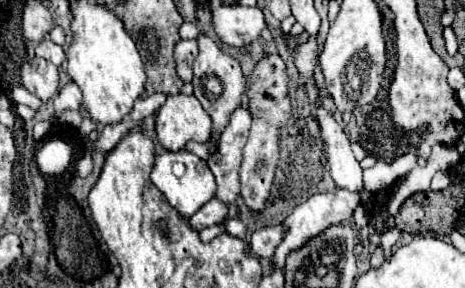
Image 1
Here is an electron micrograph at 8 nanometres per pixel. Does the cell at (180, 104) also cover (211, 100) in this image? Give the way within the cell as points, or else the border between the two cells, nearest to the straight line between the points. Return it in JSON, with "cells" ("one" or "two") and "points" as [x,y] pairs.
{"cells":"two","points":[[185,148],[190,142],[206,143],[211,138],[211,118],[193,94]]}

